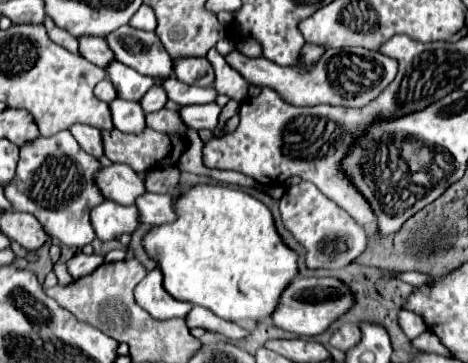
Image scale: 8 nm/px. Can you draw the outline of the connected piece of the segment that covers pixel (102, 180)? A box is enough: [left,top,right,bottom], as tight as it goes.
[94,164,146,206]

